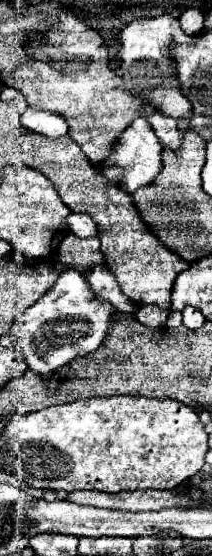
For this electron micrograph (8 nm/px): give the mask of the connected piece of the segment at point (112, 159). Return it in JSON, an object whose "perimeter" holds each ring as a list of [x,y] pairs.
{"perimeter":[[[137,118],[119,136],[119,140],[115,142],[115,150],[111,150],[111,156],[107,156],[107,160],[103,160],[103,166],[119,166],[123,170],[123,174],[119,178],[119,186],[131,194],[137,188],[143,188],[157,178],[157,174],[163,168],[161,152],[163,152],[163,146],[161,146],[159,138],[155,136],[153,128],[147,124],[145,118]]]}

